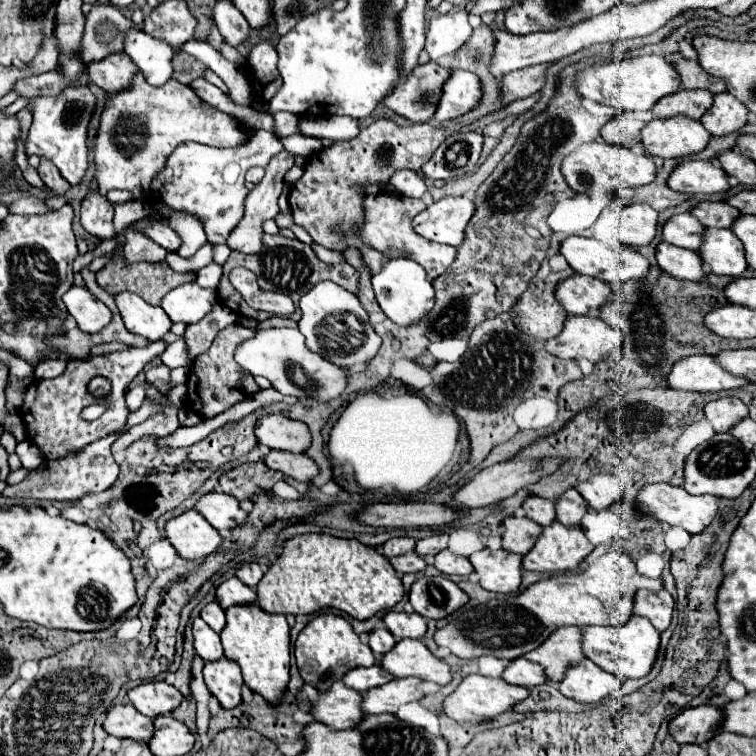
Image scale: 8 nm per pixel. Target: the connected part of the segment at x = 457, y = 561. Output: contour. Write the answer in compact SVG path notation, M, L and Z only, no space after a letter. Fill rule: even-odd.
M441 551L437 553L431 563L445 575L453 577L453 575L461 575L461 577L467 577L469 573L473 573L473 565L467 557L459 557L459 555L453 555L451 551Z

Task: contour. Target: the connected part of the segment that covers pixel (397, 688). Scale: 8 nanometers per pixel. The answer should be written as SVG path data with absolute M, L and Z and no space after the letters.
M405 677L405 679L395 679L391 683L385 683L383 687L369 689L363 693L363 711L367 715L397 713L401 705L423 699L425 693L417 689L419 683L423 683L423 679Z

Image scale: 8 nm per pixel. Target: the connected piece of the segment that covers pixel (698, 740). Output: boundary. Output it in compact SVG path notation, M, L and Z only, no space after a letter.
M699 705L685 709L669 723L669 731L679 745L705 745L717 735L723 723L723 709L713 705Z

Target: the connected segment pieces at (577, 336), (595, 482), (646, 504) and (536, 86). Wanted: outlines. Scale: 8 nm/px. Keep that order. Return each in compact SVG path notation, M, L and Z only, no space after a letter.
M569 315L567 323L565 323L565 329L561 331L559 337L555 339L549 339L545 349L561 359L589 359L591 363L599 363L603 361L607 355L615 355L615 359L619 361L621 359L621 347L623 347L623 335L609 327L605 321L601 319L595 319L595 317L577 317L577 315Z
M595 475L585 483L577 485L577 491L595 511L605 511L615 503L623 501L625 485L613 475Z
M655 483L655 485L643 487L643 491L639 491L637 501L639 501L641 513L651 513L669 525L679 525L679 527L687 529L689 533L701 533L705 527L711 525L711 521L717 515L717 497L691 495L683 487L673 487L667 483Z
M541 63L541 65L533 65L533 67L525 67L519 71L513 71L509 75L503 77L503 101L515 101L515 99L523 99L533 95L535 91L539 91L545 85L545 75L551 63Z

